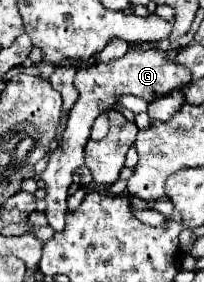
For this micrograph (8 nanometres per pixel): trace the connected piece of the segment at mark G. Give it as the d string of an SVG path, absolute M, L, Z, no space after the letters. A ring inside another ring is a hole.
M129 49L121 59L77 71L75 87L79 91L79 99L73 105L73 109L69 111L69 121L67 121L67 129L63 133L63 141L59 143L55 153L49 155L49 163L47 163L45 171L41 173L41 179L45 181L45 191L47 191L45 217L55 231L61 231L65 225L67 189L71 185L71 175L77 167L83 165L85 143L89 141L93 121L103 113L103 109L113 105L115 99L123 93L131 93L131 95L141 97L151 103L175 89L183 89L185 85L187 85L187 71L183 71L181 67L175 67L173 61L167 61L161 55L161 51L155 51L155 49L149 49L149 51Z

